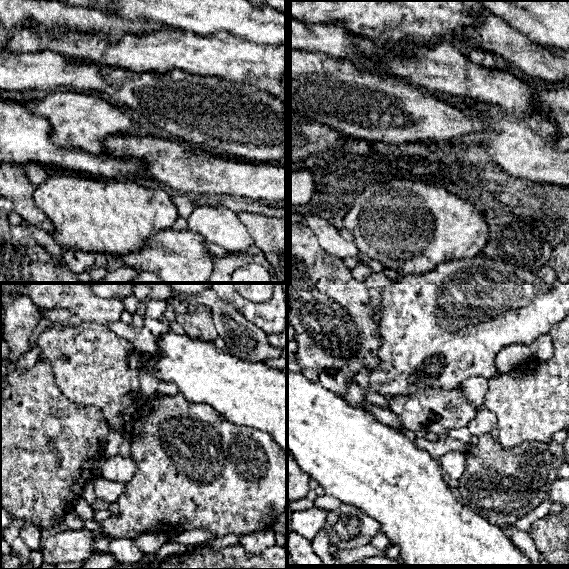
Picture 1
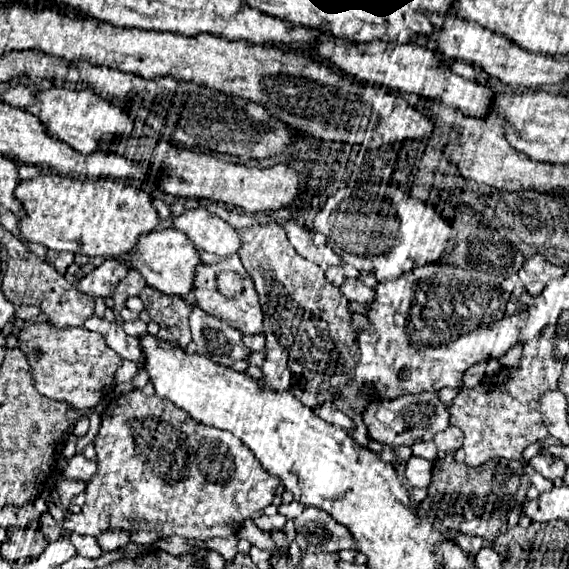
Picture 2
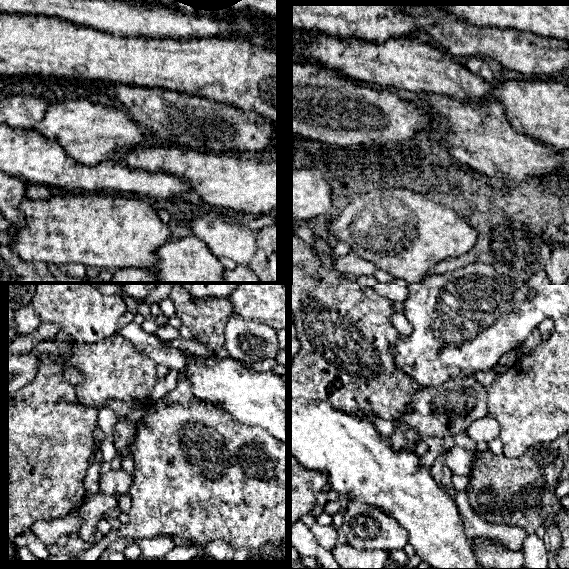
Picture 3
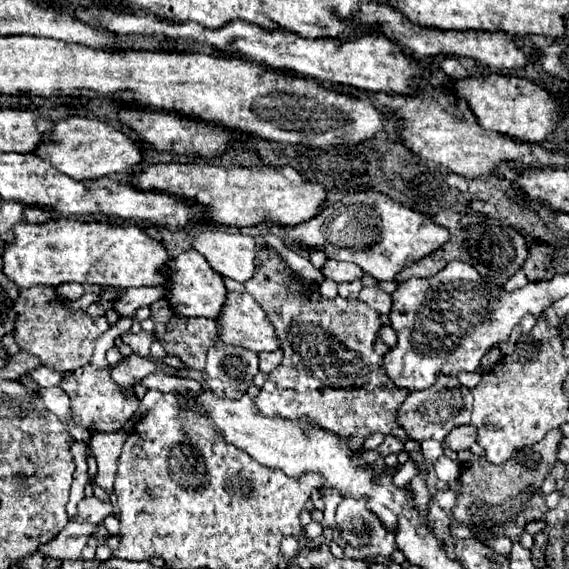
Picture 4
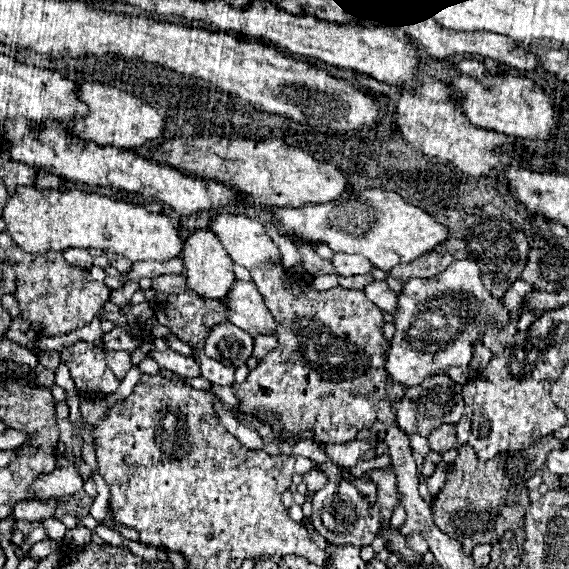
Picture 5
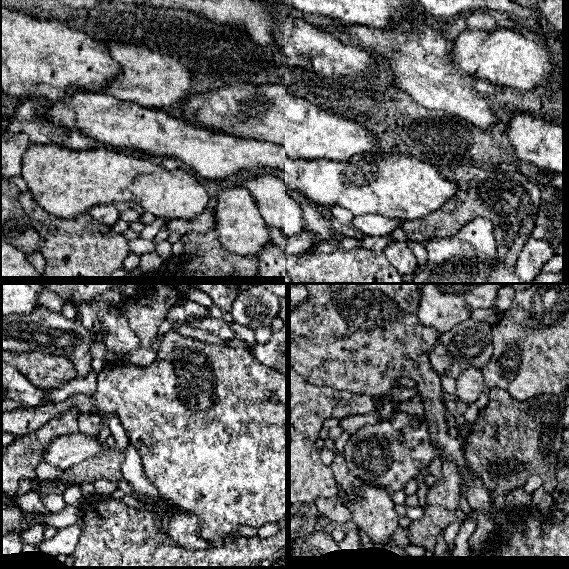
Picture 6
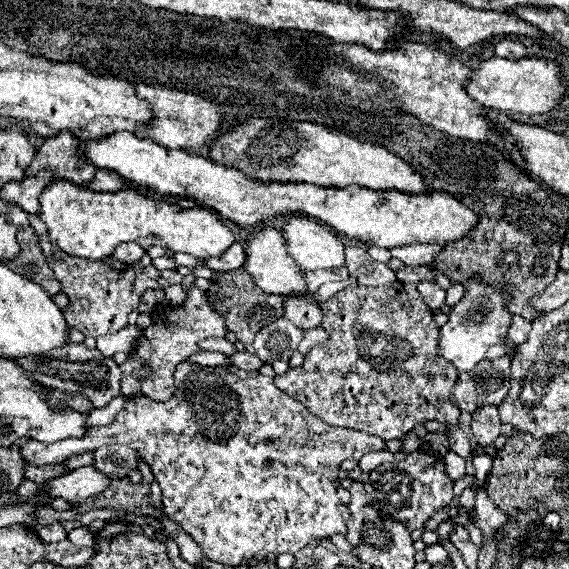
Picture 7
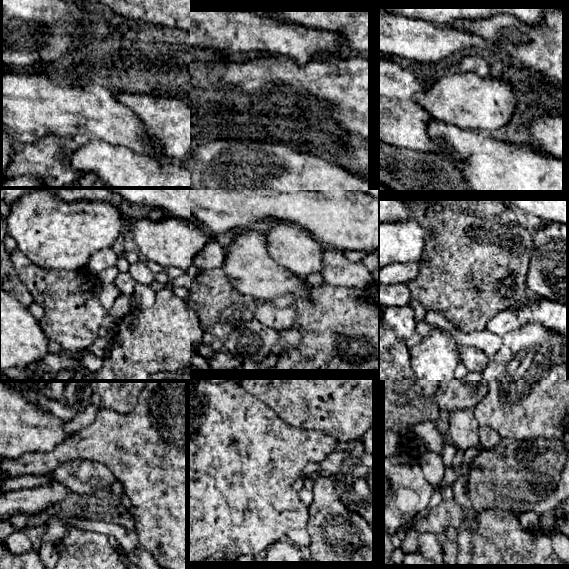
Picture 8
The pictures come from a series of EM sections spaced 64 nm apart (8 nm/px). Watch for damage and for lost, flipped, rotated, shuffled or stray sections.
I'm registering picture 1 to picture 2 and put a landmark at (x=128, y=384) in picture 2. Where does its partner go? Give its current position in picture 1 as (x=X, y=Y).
(x=156, y=387)

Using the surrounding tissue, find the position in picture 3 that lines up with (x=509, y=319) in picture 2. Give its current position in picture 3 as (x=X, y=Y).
(x=538, y=304)

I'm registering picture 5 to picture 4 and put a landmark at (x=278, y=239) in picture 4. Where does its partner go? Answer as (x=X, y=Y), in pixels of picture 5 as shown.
(x=284, y=223)

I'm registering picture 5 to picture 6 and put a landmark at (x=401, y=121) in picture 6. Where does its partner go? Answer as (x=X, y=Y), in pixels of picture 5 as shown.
(x=389, y=164)

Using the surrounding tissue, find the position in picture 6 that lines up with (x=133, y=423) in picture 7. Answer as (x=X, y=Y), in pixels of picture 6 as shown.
(x=112, y=390)

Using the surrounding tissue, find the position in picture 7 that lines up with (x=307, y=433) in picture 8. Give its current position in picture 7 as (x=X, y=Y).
(x=342, y=433)

